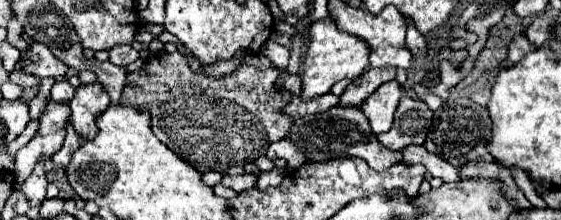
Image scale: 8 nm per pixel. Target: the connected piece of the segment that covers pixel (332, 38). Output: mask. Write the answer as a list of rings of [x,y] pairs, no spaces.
[[[325,18],[325,20],[315,22],[309,30],[309,36],[311,36],[309,52],[307,52],[305,64],[301,64],[301,72],[299,72],[299,76],[303,80],[303,94],[301,94],[303,100],[309,100],[319,94],[327,94],[335,82],[339,82],[343,78],[353,80],[369,68],[369,46],[357,36],[353,36],[349,32],[341,32],[333,24],[333,20]]]

